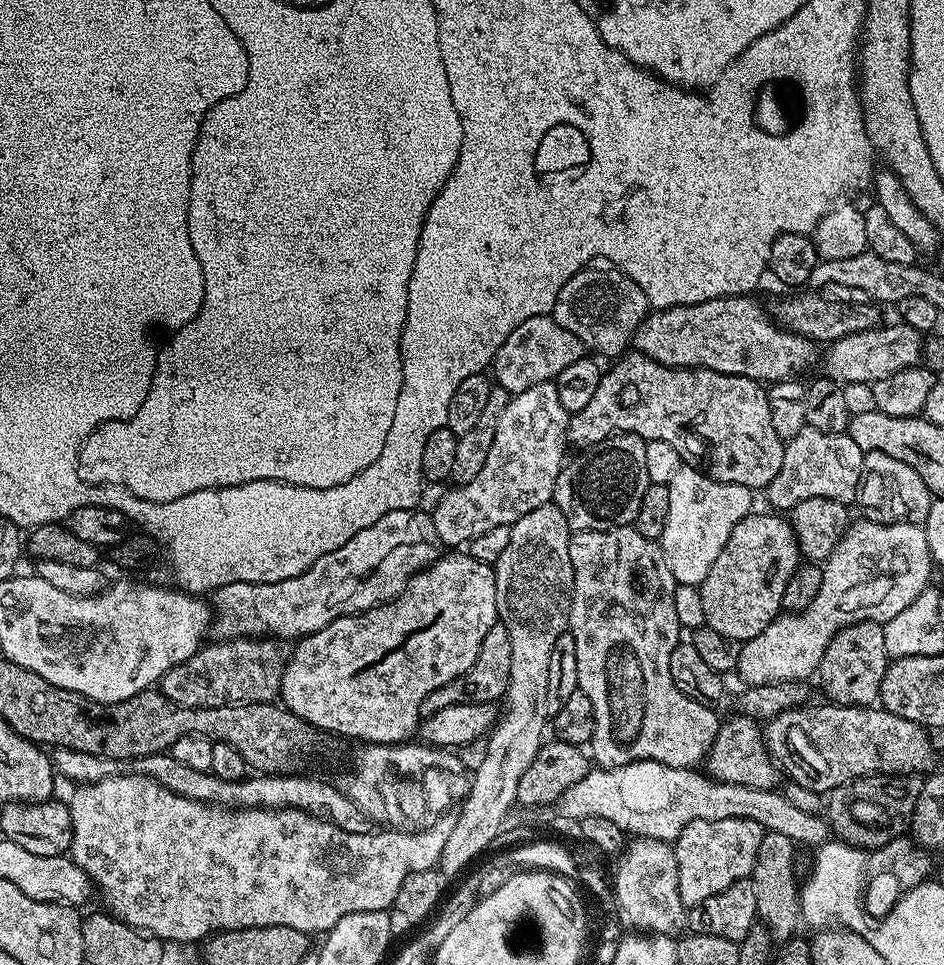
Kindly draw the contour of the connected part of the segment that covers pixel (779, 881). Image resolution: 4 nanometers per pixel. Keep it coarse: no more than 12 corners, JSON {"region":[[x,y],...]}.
{"region":[[765,831],[750,877],[773,941],[801,927],[796,841]]}

